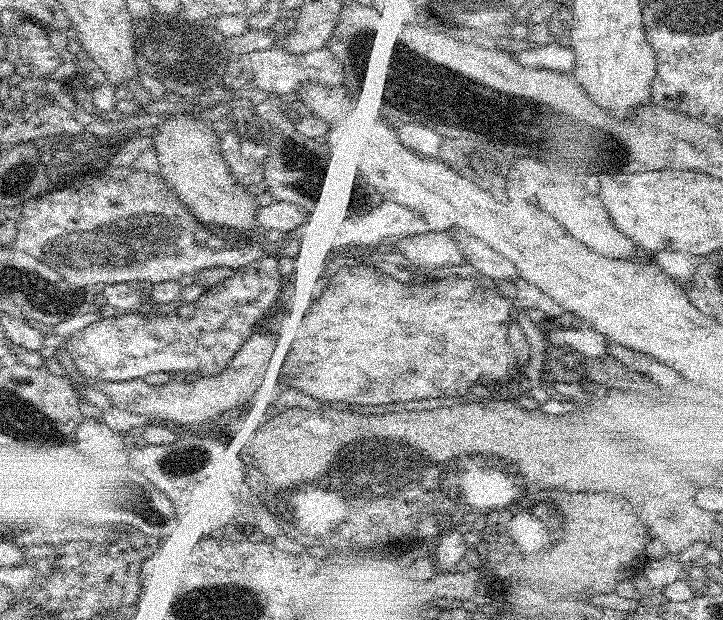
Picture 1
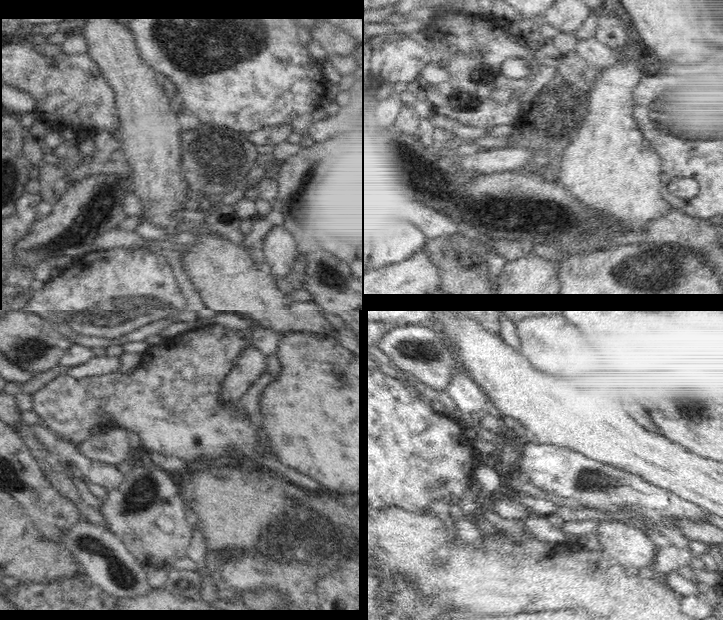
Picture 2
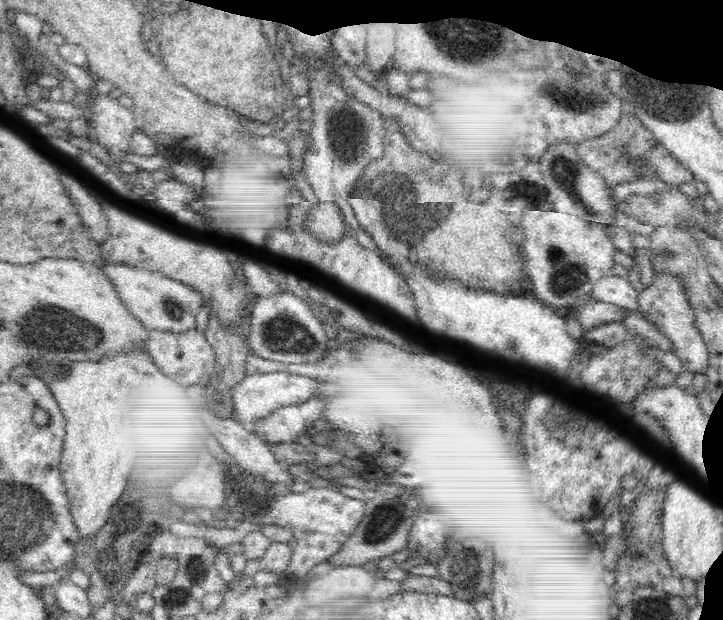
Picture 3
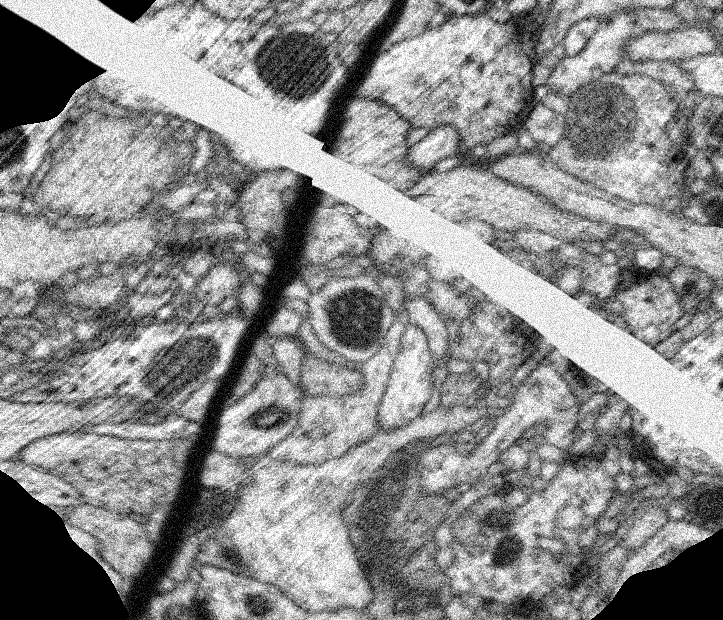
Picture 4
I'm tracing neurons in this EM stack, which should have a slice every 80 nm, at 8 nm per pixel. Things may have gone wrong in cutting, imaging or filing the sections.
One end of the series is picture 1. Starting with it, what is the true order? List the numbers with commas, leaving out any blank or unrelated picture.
1, 2, 3, 4

